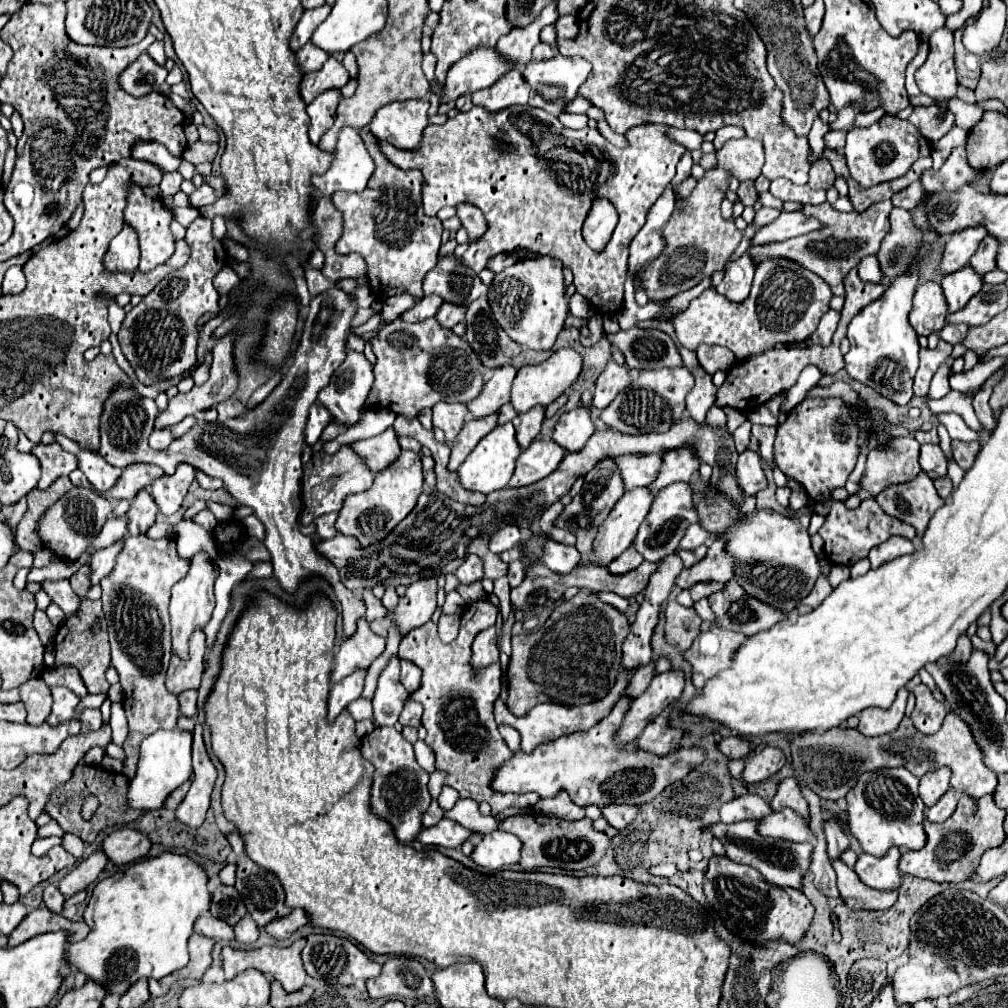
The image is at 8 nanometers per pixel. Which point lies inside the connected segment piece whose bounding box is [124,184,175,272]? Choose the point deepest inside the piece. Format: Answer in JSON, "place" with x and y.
{"place":[148,216]}

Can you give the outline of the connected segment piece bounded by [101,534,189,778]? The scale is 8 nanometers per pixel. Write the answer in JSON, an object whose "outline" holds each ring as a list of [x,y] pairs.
{"outline":[[[141,534],[141,536],[125,536],[121,552],[115,560],[115,568],[101,580],[101,602],[103,602],[103,612],[105,612],[105,622],[107,622],[107,632],[109,632],[109,644],[111,644],[111,664],[119,672],[121,686],[123,686],[123,708],[129,724],[129,734],[123,742],[125,750],[125,760],[123,760],[123,774],[127,778],[135,776],[137,760],[139,760],[139,744],[145,736],[165,728],[173,730],[177,726],[179,718],[179,702],[177,696],[165,692],[165,672],[169,666],[169,592],[173,584],[177,584],[185,574],[189,572],[189,560],[179,558],[177,546],[173,538],[161,538],[161,540],[151,540],[151,538]]]}

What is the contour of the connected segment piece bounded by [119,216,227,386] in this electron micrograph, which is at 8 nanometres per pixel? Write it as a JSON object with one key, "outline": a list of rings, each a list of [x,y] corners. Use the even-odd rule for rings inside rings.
{"outline":[[[203,216],[195,218],[187,228],[185,240],[191,246],[187,264],[165,276],[151,294],[143,296],[143,300],[127,312],[119,330],[123,356],[135,370],[139,382],[145,386],[175,378],[187,370],[195,362],[197,318],[205,312],[219,312],[219,294],[213,288],[213,278],[227,264],[227,254],[223,244],[211,234],[211,220]]]}

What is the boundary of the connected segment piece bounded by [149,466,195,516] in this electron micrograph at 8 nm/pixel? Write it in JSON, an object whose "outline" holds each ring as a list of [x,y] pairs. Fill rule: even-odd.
{"outline":[[[189,466],[177,468],[173,476],[163,476],[161,480],[155,480],[149,486],[149,494],[159,506],[159,512],[165,516],[175,514],[181,508],[181,502],[193,480],[195,480],[195,470]]]}

